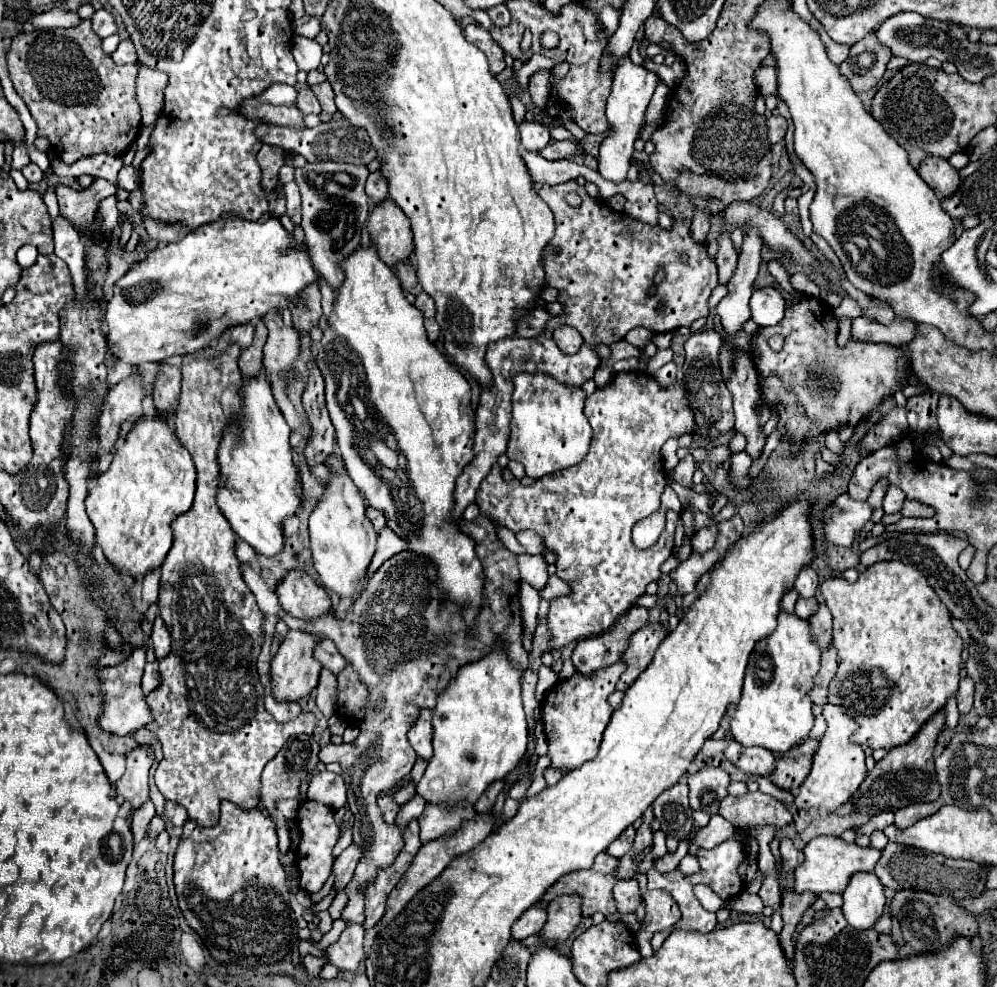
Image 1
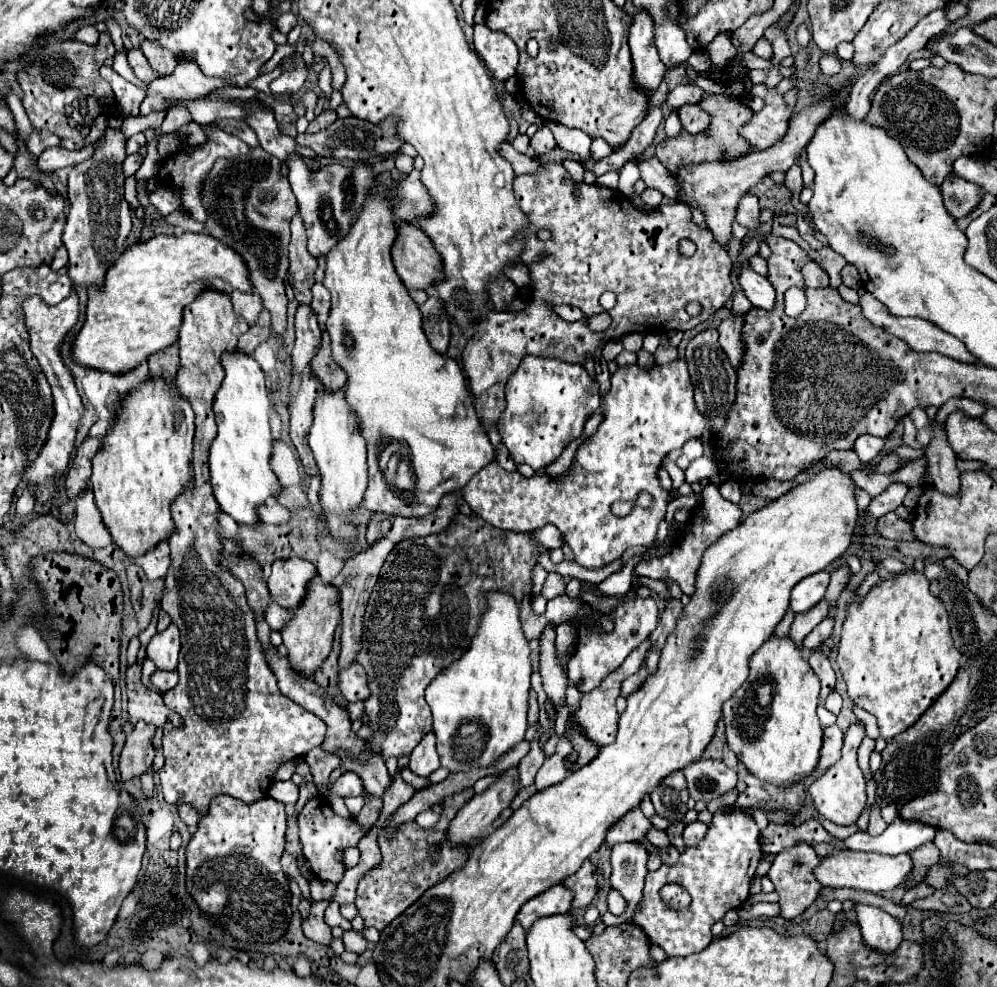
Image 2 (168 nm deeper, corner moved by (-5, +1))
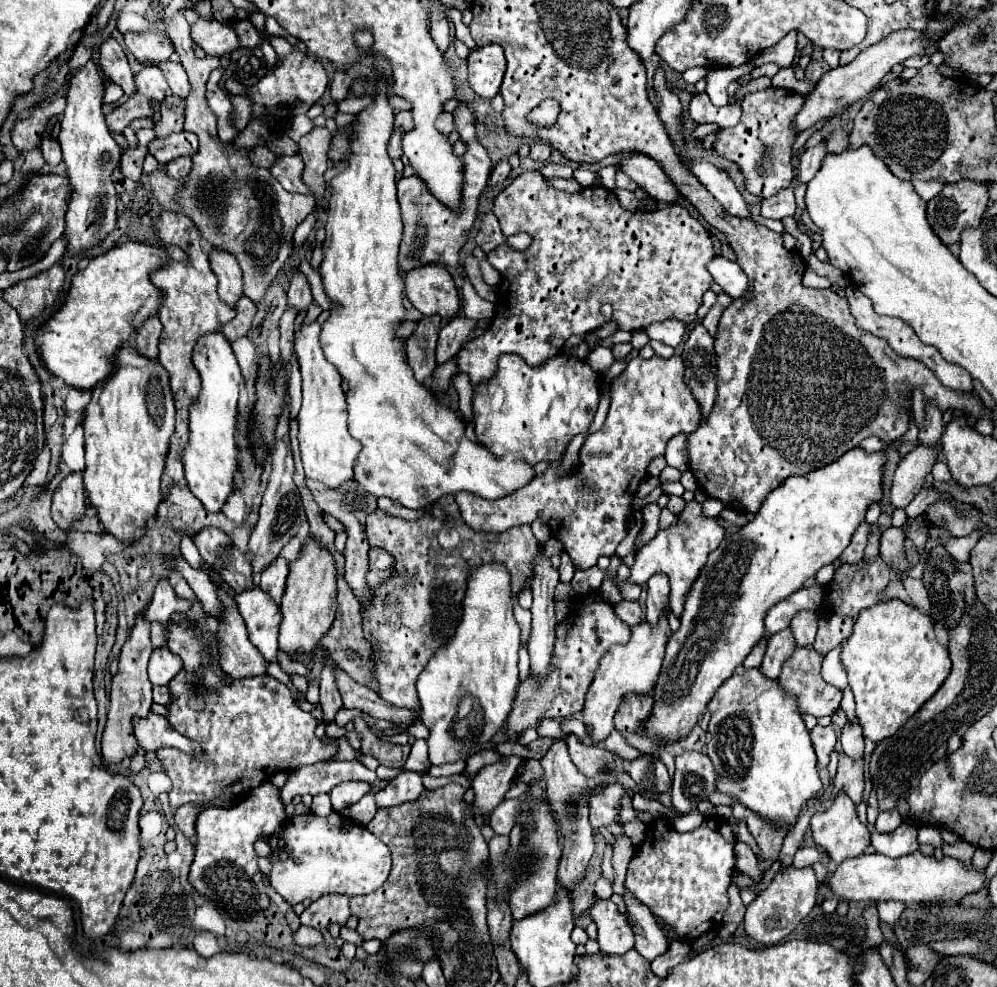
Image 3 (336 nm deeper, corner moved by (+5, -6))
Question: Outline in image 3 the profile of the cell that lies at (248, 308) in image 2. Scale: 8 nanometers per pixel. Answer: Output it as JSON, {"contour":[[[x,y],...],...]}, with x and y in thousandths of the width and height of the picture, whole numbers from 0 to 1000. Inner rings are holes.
{"contour":[[[212,250],[210,268],[212,268],[212,275],[220,283],[220,293],[218,293],[220,301],[232,311],[236,311],[240,299],[244,297],[242,273],[240,273],[238,262],[234,262],[230,254],[222,254],[222,250]]]}

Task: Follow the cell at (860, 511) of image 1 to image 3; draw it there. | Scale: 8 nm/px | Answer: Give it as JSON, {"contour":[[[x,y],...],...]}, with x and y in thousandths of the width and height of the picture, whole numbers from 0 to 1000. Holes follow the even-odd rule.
{"contour":[[[920,451],[916,457],[912,457],[906,467],[902,469],[894,493],[894,510],[900,516],[908,516],[914,506],[922,499],[924,491],[928,489],[928,483],[934,479],[938,467],[942,465],[944,453],[928,453]]]}

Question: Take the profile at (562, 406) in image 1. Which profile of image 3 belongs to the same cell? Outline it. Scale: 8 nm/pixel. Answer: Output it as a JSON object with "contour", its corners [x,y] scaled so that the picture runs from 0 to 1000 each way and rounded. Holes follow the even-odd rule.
{"contour":[[[565,358],[549,364],[541,372],[531,372],[519,360],[503,360],[496,380],[474,394],[474,431],[478,447],[486,451],[496,463],[503,463],[509,457],[521,457],[533,471],[541,467],[561,467],[571,447],[577,441],[587,439],[595,429],[601,408],[599,382],[601,380],[591,372],[589,366],[571,364]]]}

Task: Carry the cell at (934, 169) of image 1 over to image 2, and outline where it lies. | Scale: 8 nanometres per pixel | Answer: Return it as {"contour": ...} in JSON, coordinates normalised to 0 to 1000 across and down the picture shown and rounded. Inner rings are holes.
{"contour":[[[954,174],[950,178],[950,182],[946,182],[944,197],[948,203],[948,211],[952,213],[952,217],[956,221],[970,219],[984,203],[982,188],[958,178],[958,174]]]}

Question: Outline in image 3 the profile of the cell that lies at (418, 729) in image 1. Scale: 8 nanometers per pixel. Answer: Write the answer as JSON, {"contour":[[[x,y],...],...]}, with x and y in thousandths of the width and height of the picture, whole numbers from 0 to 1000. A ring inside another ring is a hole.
{"contour":[[[404,781],[396,791],[392,791],[386,799],[376,803],[378,820],[400,818],[402,814],[416,812],[424,801],[422,785],[416,781]]]}

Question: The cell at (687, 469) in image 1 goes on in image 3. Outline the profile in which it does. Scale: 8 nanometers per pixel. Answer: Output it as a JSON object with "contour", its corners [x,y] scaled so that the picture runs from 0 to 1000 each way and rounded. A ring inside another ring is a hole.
{"contour":[[[675,441],[667,455],[669,471],[681,475],[683,479],[689,477],[689,455],[687,455],[687,441]]]}

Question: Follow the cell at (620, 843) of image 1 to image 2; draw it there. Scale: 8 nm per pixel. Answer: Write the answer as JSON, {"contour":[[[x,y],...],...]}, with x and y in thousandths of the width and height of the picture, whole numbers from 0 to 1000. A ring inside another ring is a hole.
{"contour":[[[641,819],[633,821],[629,827],[625,827],[611,843],[607,849],[607,855],[611,859],[615,859],[621,853],[637,853],[647,849],[647,845],[655,839],[655,835],[651,833],[651,829],[645,827],[645,823]]]}

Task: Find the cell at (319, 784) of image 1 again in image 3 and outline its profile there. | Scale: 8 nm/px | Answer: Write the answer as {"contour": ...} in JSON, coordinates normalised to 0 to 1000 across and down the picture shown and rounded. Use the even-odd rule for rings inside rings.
{"contour":[[[364,791],[342,793],[330,803],[332,805],[332,816],[334,816],[336,822],[344,822],[344,820],[352,818],[354,814],[358,814],[370,801],[372,801],[372,793],[364,793]]]}

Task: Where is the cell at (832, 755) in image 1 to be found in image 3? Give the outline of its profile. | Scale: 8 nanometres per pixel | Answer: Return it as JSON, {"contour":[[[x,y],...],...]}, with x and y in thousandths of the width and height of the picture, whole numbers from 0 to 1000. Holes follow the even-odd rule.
{"contour":[[[842,803],[838,814],[827,822],[827,824],[817,824],[813,828],[813,842],[815,842],[815,850],[817,850],[817,856],[821,860],[825,860],[831,870],[836,874],[844,874],[852,868],[862,868],[868,864],[868,860],[874,856],[874,844],[870,842],[870,836],[866,836],[860,826],[858,826],[858,814],[848,805],[848,803]]]}

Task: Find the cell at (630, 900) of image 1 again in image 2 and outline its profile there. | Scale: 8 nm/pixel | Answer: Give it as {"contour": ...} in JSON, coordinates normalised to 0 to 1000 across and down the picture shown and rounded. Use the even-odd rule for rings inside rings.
{"contour":[[[611,902],[611,910],[609,910],[609,922],[617,928],[623,928],[629,920],[629,912],[619,904],[619,902]]]}

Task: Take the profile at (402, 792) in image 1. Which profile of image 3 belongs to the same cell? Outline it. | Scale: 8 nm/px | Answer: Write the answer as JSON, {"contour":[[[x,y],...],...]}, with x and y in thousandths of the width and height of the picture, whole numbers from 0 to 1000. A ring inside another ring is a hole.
{"contour":[[[468,771],[466,773],[444,773],[442,777],[432,777],[428,783],[432,785],[432,787],[450,787],[450,785],[458,785],[458,783],[462,783],[464,779],[466,779],[466,775],[468,775]]]}

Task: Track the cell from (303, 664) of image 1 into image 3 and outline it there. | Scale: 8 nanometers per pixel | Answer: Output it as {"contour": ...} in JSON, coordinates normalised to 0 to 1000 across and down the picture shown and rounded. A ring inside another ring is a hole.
{"contour":[[[314,542],[308,544],[304,556],[300,558],[298,566],[290,570],[290,583],[288,583],[288,597],[282,609],[282,621],[284,629],[280,635],[280,658],[288,660],[292,666],[298,666],[296,662],[312,662],[322,645],[330,639],[336,617],[338,617],[338,576],[332,558],[328,554],[320,552]]]}

